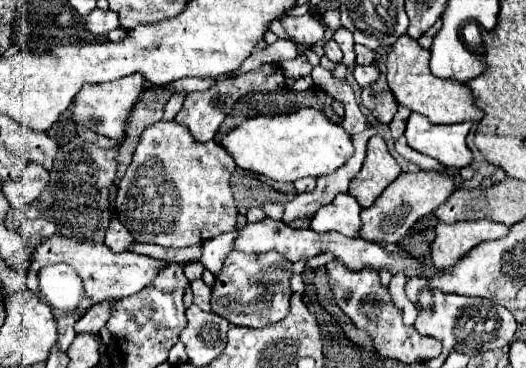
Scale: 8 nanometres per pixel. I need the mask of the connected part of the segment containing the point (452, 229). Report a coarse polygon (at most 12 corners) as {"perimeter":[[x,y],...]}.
{"perimeter":[[488,219],[438,223],[430,257],[452,265],[474,245],[500,239],[506,225]]}

